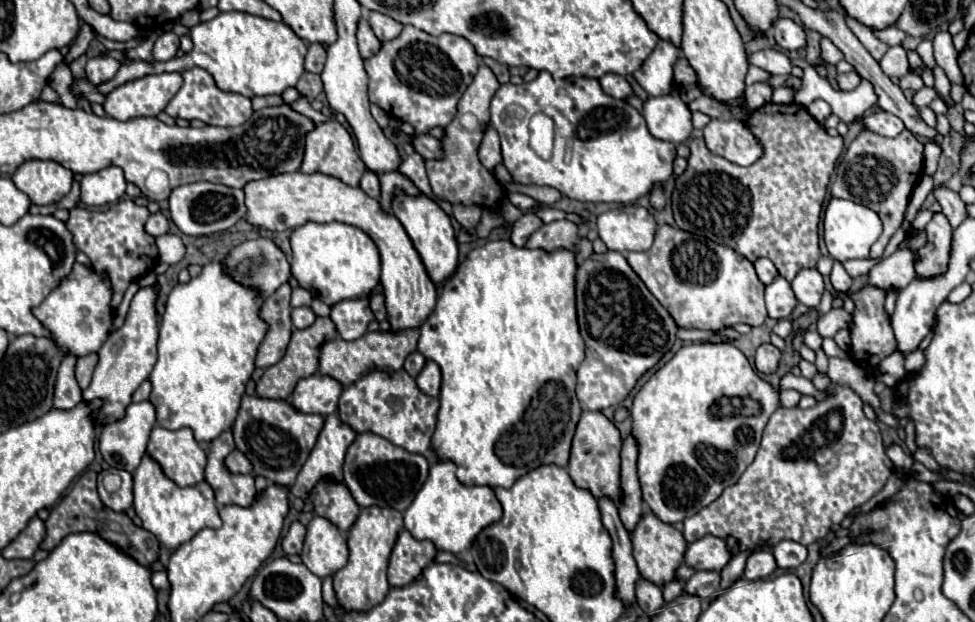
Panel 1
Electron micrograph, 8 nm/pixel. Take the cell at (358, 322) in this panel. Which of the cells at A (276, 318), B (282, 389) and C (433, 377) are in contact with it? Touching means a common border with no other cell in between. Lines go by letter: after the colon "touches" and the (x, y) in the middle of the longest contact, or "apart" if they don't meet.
A: apart
B: touches (335, 325)
C: apart

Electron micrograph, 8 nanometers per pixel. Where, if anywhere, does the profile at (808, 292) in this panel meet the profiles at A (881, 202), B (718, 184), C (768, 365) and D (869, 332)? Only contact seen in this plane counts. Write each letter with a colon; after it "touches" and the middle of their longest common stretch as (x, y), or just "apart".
A: apart
B: touches (799, 271)
C: apart
D: apart

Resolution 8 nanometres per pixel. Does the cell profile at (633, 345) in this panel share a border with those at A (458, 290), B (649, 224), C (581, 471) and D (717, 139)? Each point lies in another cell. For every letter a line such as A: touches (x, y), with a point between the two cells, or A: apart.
A: touches (580, 336)
B: touches (617, 251)
C: touches (592, 410)
D: apart

